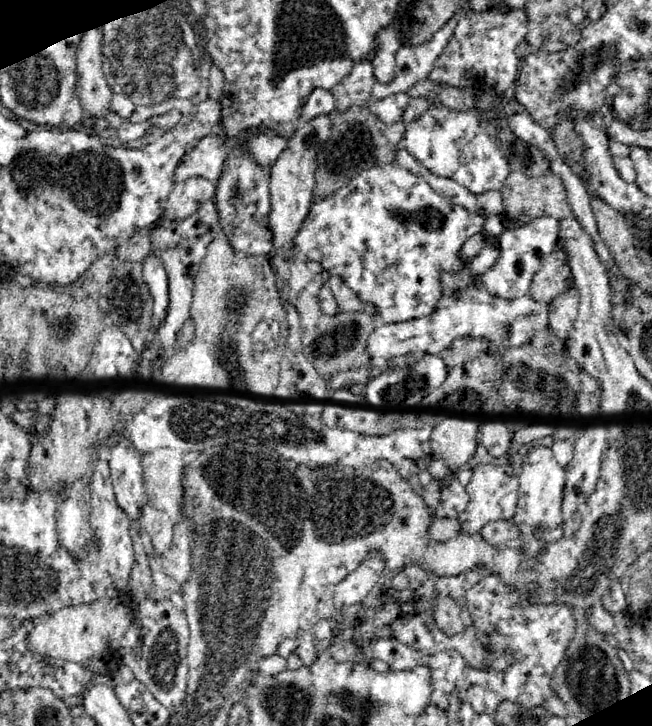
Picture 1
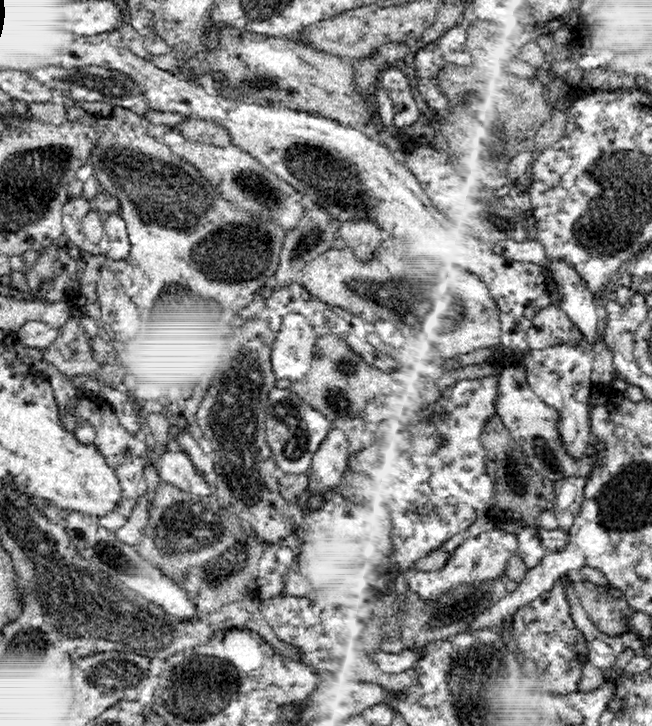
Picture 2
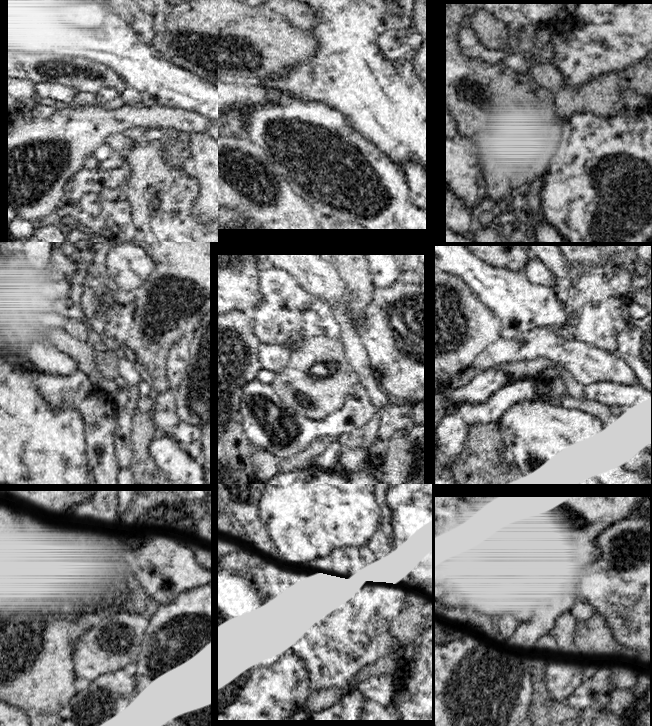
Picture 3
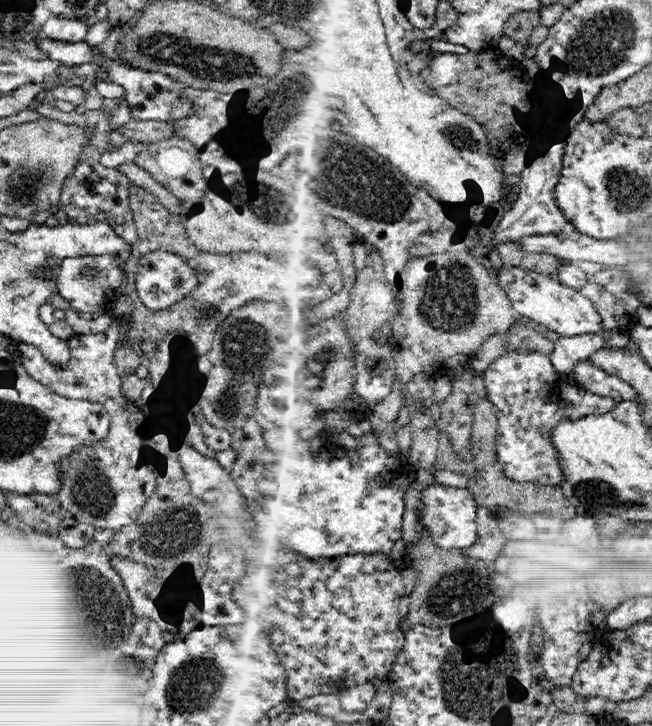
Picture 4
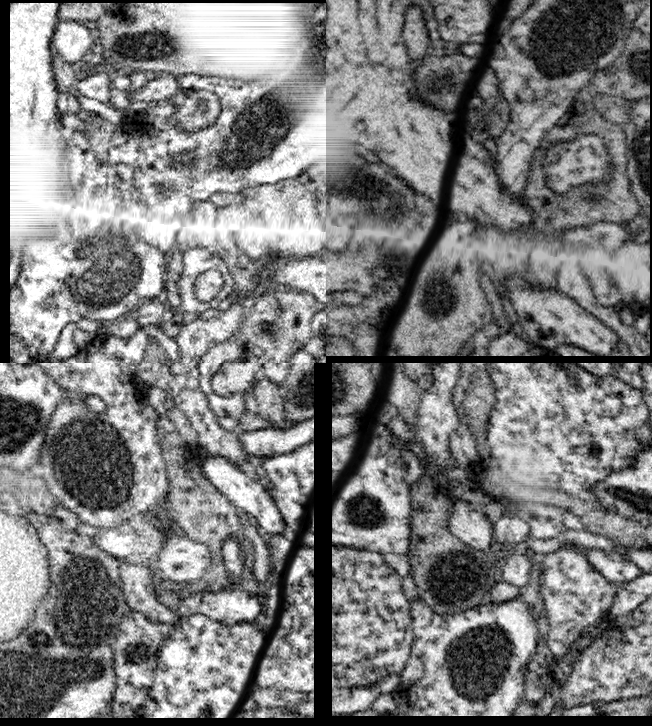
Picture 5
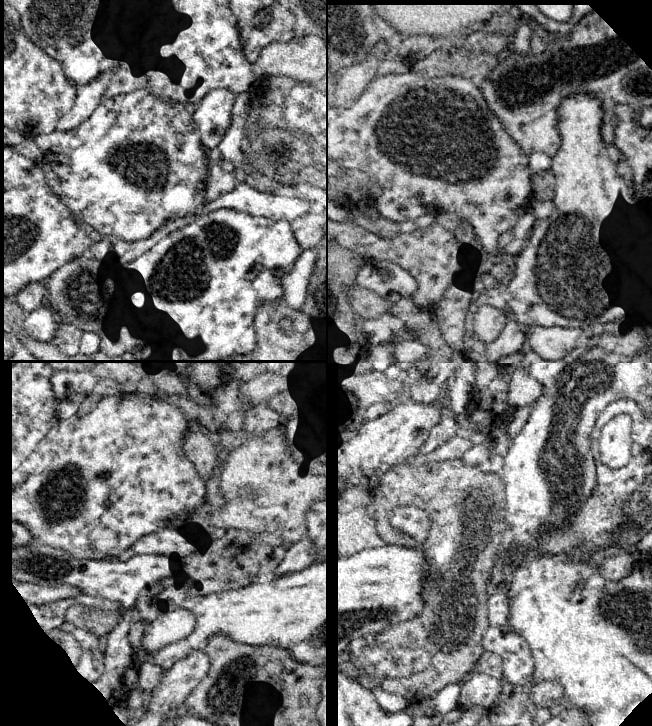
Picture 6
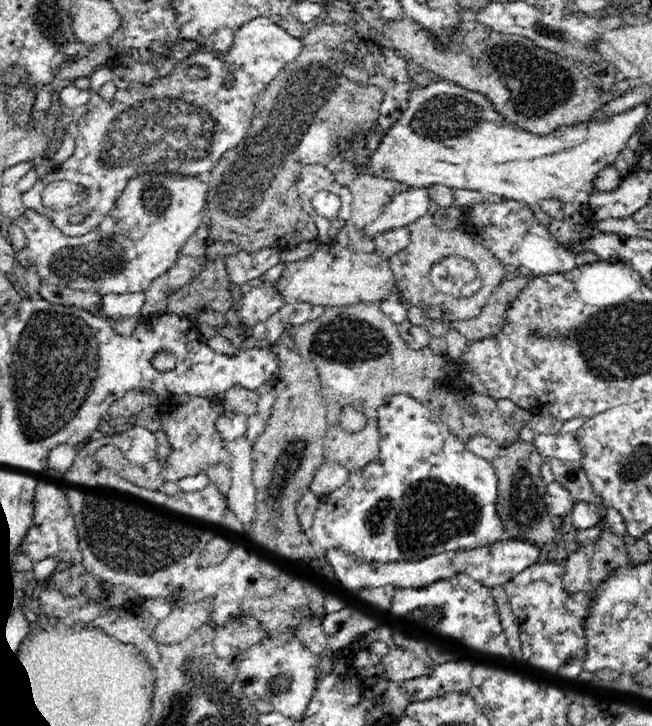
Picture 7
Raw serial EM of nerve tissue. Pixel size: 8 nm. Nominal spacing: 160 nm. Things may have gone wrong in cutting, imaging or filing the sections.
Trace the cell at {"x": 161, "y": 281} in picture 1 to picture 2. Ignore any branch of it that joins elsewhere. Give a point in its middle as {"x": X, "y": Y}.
{"x": 532, "y": 251}

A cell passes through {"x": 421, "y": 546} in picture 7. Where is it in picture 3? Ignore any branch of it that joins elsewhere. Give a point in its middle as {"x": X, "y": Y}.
{"x": 314, "y": 502}

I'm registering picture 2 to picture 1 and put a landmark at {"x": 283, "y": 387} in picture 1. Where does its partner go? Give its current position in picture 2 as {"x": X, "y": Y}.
{"x": 335, "y": 328}

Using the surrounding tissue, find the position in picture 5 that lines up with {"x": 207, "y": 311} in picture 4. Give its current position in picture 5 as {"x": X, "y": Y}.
{"x": 234, "y": 311}

